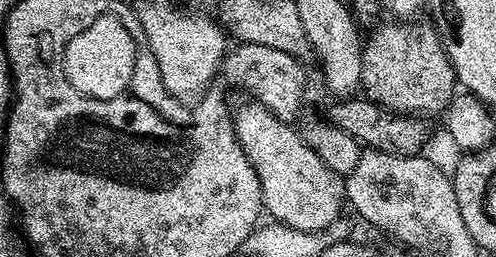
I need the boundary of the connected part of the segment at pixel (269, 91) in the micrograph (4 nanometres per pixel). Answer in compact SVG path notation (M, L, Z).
M237 43L226 54L223 60L223 75L229 83L250 91L256 102L262 103L269 111L273 111L280 119L292 120L305 95L306 64L296 59L291 53L283 53L283 49L271 49L267 45L251 45Z

